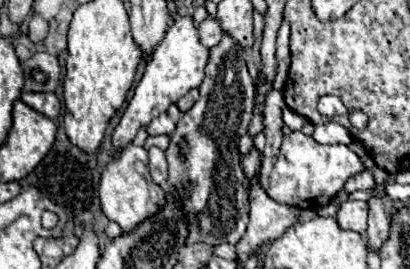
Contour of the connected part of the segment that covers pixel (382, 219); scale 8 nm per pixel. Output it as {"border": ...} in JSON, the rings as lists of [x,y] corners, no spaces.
{"border":[[[371,196],[367,204],[369,204],[369,230],[367,230],[369,244],[373,248],[381,248],[383,240],[389,236],[389,216],[383,210],[381,198]]]}

